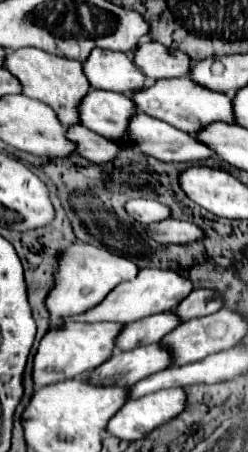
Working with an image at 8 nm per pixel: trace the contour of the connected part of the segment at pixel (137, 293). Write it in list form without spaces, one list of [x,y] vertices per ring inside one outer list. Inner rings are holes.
[[[145,267],[139,271],[139,275],[133,281],[125,281],[121,285],[117,285],[117,289],[113,289],[103,303],[99,303],[97,307],[93,307],[89,313],[83,313],[79,317],[69,317],[75,321],[119,321],[119,323],[133,323],[139,321],[143,317],[155,315],[155,313],[165,313],[165,311],[173,311],[191,291],[193,291],[193,283],[191,279],[187,279],[185,275],[173,271],[173,269],[151,269]]]

